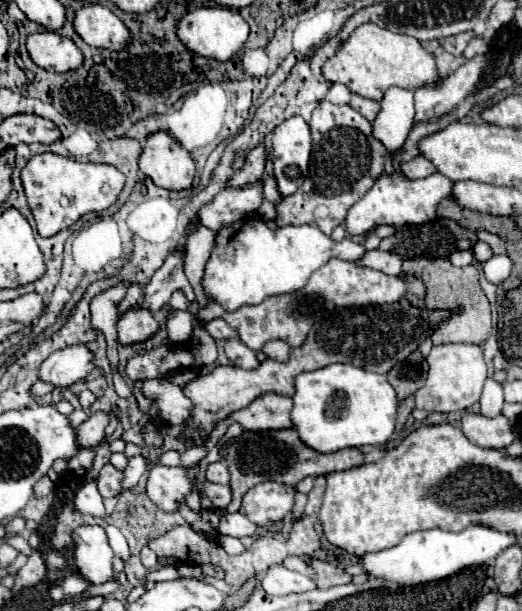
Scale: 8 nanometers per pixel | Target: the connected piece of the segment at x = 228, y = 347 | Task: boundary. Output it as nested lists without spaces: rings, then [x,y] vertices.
[[[233,338],[233,340],[225,340],[225,354],[227,358],[245,370],[255,370],[259,366],[259,360],[255,358],[255,352],[251,352],[241,340]]]

